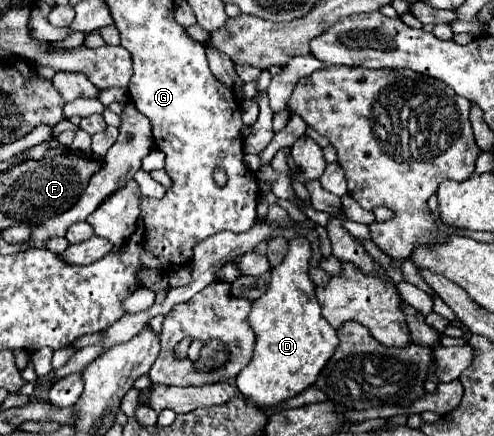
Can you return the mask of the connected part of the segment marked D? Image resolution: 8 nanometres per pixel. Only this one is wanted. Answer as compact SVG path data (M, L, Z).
M296 237L294 241L290 241L290 251L284 263L272 269L272 281L268 291L260 299L252 301L250 325L256 333L256 347L252 361L244 367L244 371L238 373L236 387L244 397L248 397L252 403L256 403L262 409L274 409L284 401L288 401L292 395L298 395L310 385L314 385L318 373L322 371L322 367L328 363L328 359L334 355L338 347L336 329L320 315L320 305L314 293L316 285L308 277L308 259L310 259L308 239Z

